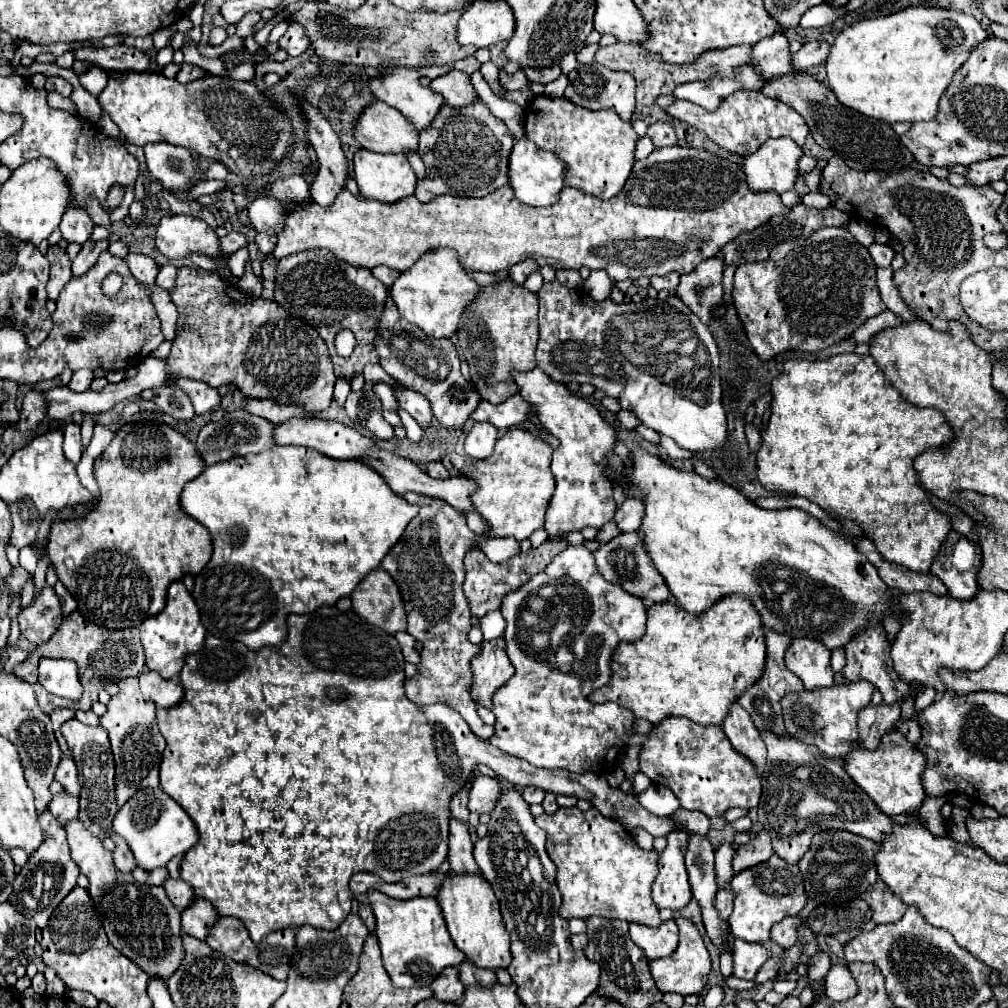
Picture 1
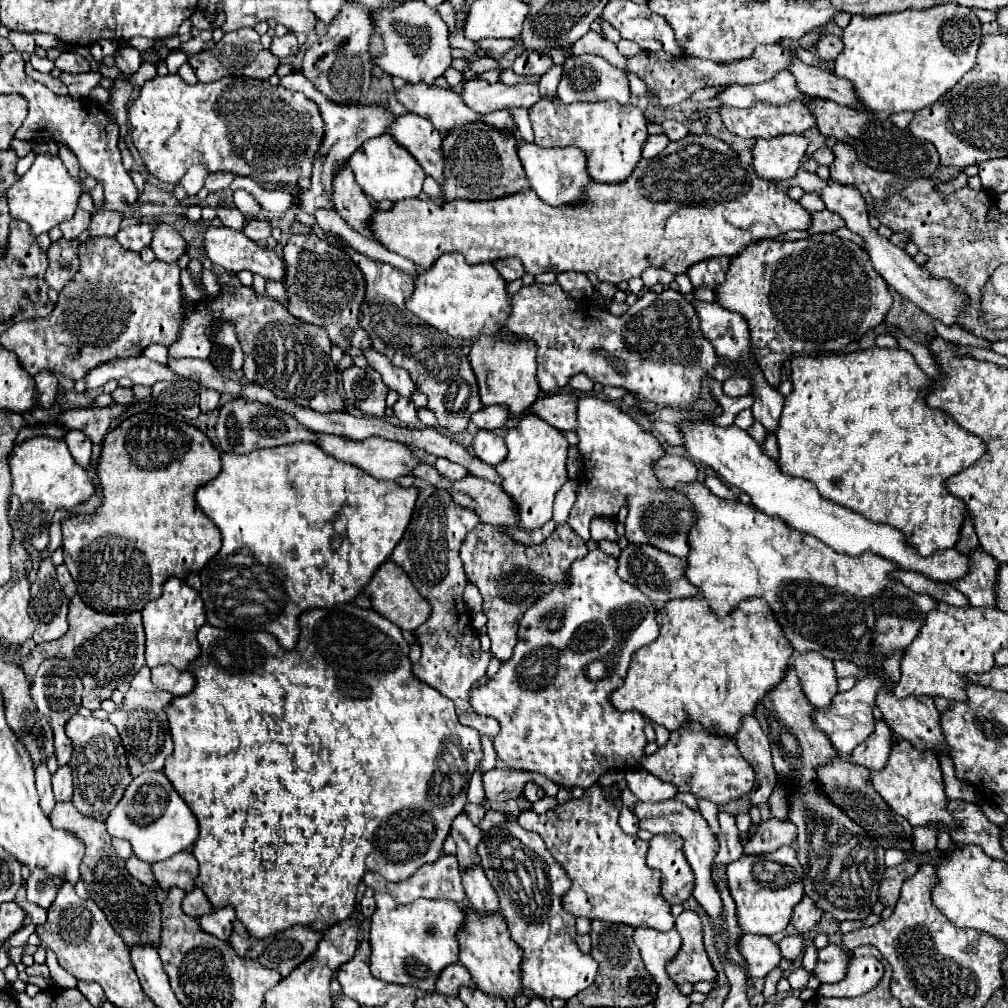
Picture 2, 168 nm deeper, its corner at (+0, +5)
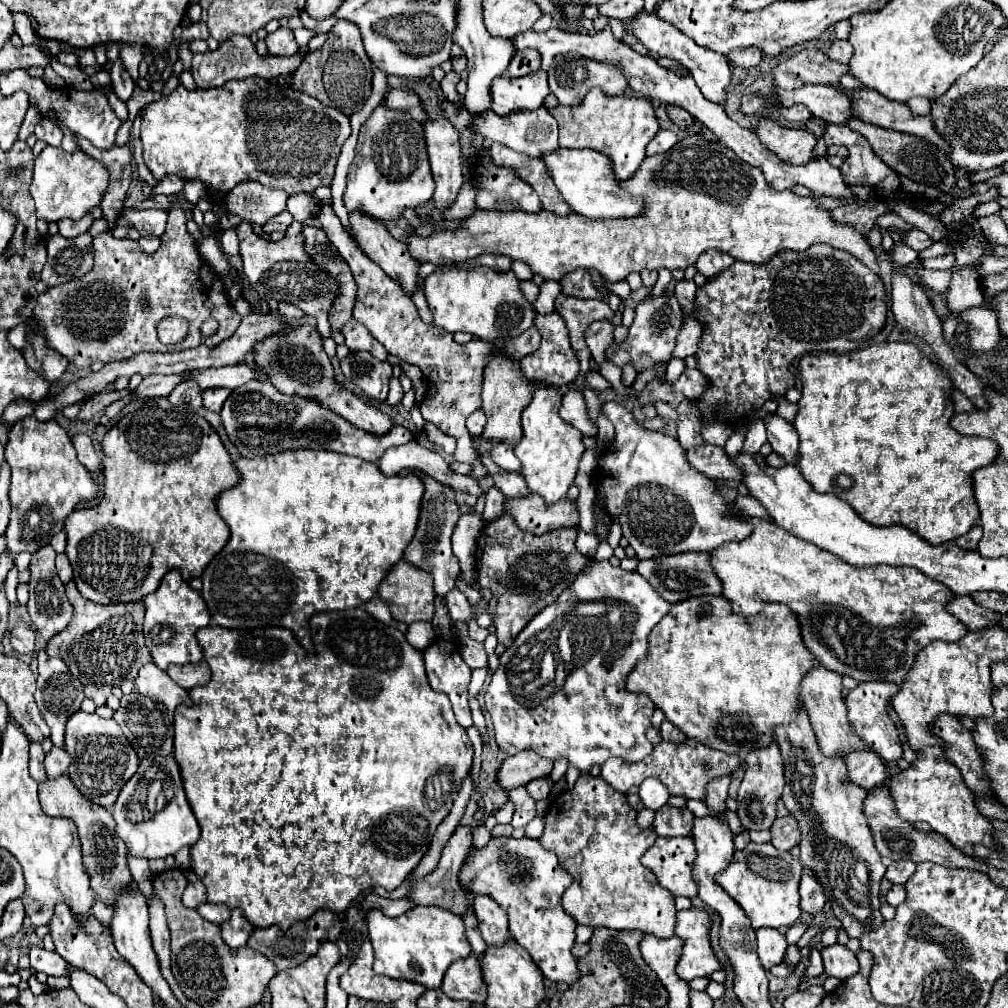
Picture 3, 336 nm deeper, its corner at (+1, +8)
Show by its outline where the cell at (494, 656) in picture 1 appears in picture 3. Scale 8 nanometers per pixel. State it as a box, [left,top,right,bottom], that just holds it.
[475,512,589,648]

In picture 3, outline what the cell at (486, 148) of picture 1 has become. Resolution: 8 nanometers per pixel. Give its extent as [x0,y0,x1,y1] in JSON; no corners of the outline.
[475,148,541,212]

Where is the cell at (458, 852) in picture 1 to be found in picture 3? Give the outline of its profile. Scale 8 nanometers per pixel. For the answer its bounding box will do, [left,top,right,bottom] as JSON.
[473,896,509,944]

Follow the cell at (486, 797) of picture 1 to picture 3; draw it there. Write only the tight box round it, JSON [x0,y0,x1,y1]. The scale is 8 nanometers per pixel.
[497,750,553,792]

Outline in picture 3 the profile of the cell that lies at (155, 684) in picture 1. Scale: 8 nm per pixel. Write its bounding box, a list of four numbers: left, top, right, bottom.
[167,660,209,690]

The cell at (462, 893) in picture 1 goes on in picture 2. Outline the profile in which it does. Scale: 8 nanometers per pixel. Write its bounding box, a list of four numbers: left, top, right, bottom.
[458,909,522,1001]

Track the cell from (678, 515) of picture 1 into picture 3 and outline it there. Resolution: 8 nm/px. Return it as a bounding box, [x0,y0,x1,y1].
[709,516,967,684]

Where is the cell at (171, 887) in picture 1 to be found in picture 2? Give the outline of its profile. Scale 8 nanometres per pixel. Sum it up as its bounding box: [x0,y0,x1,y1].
[184,887,214,917]

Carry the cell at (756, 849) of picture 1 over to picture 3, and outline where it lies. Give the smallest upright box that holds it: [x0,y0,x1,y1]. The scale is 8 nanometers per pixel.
[769,816,801,850]

